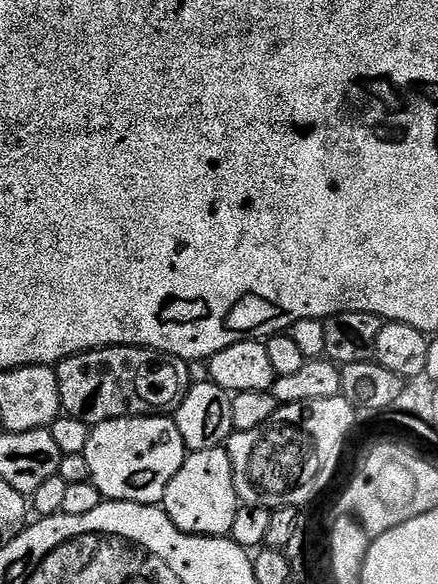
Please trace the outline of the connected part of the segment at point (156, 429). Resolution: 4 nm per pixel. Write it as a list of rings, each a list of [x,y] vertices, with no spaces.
[[[173,416],[121,417],[93,426],[85,455],[90,480],[103,498],[161,506],[168,483],[180,471],[188,450]]]

